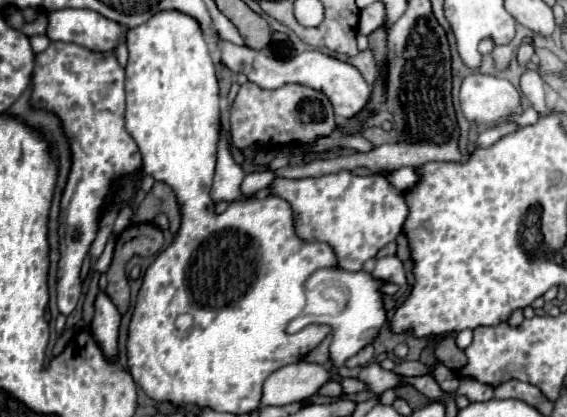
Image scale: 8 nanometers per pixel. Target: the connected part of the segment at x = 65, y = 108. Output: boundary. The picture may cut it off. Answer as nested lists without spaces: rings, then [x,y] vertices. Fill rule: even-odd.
[[[51,42],[51,46],[35,56],[31,108],[51,110],[59,120],[69,140],[71,170],[59,204],[59,266],[57,266],[57,306],[61,314],[73,312],[81,296],[81,264],[87,258],[89,246],[99,232],[99,218],[103,204],[109,198],[111,184],[123,174],[141,168],[141,152],[125,128],[125,68],[119,64],[115,52],[95,52],[79,44]]]

